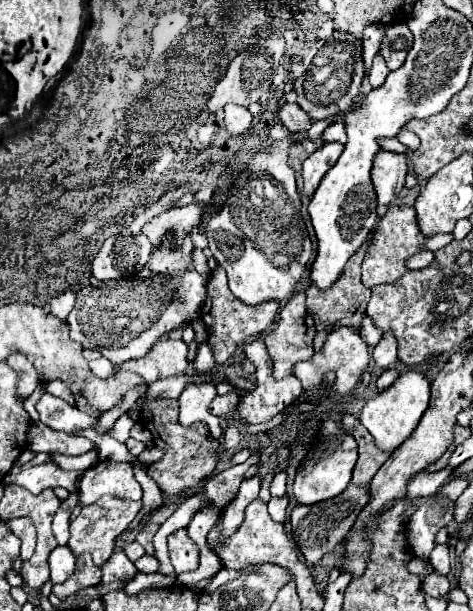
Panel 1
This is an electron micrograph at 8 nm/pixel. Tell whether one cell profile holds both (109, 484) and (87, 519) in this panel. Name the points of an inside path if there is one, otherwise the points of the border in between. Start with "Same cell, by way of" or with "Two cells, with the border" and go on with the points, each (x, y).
Two cells, with the border (82, 508), (85, 508), (90, 504), (95, 504), (98, 500), (100, 500), (102, 496), (107, 495), (124, 500), (142, 501)

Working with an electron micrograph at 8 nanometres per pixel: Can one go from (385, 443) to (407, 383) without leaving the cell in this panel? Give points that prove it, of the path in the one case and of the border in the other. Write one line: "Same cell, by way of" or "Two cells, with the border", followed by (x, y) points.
Same cell, by way of (387, 441)

